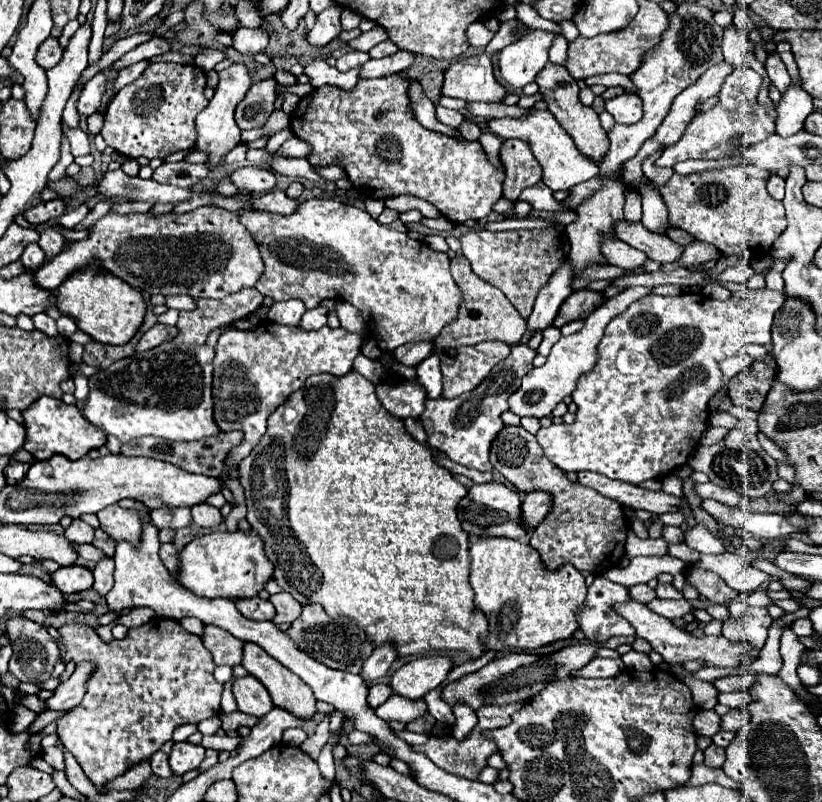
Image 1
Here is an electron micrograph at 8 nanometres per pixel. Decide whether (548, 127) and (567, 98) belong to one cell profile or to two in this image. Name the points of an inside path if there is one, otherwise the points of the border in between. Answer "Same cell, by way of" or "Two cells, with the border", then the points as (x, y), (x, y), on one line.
Two cells, with the border (548, 110), (555, 116), (559, 125), (571, 135), (577, 149), (586, 158), (592, 159), (593, 163), (598, 164)

